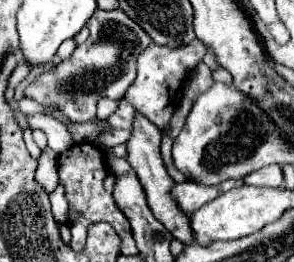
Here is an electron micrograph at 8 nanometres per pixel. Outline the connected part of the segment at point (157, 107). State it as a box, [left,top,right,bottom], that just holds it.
[125,40,206,182]

